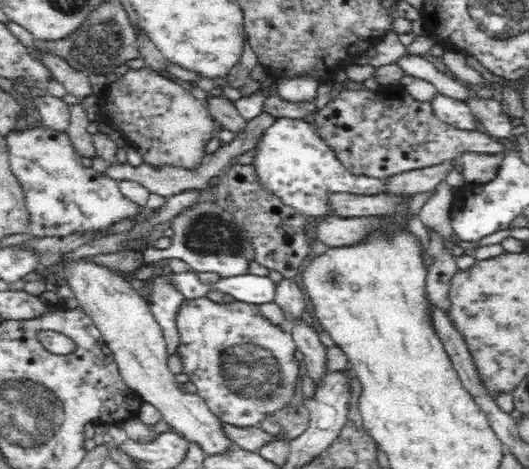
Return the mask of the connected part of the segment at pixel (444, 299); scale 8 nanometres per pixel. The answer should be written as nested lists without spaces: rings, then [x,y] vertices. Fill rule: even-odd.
[[[431,230],[430,242],[426,246],[429,255],[434,258],[434,264],[428,268],[428,277],[425,280],[427,297],[446,312],[450,309],[450,279],[458,271],[453,252],[446,249],[445,241],[440,234]]]

